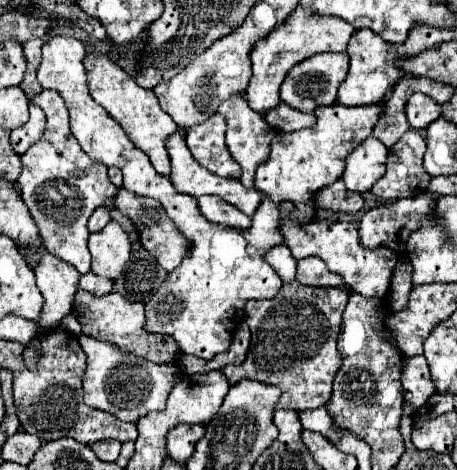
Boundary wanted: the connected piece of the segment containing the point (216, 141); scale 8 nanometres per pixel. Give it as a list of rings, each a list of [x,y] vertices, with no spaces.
[[[213,115],[205,123],[193,125],[185,135],[191,155],[209,171],[221,177],[239,177],[239,163],[227,151],[225,145],[225,119]]]

